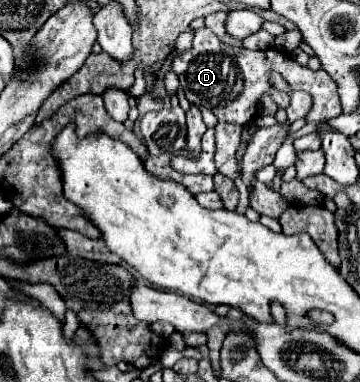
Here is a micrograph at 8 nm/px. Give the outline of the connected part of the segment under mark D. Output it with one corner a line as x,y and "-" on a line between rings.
200,28
194,34
192,48
180,54
172,62
172,70
178,74
180,88
186,94
186,100
196,106
204,106
214,112
214,116
220,122
236,122
240,126
246,126
254,116
258,114
258,102
264,92
268,92
274,102
282,108
288,106
288,94
276,94
276,90
270,84
270,72
278,72
290,86
290,90
304,90
314,98
312,112
308,112
306,120
330,120
342,114
340,98
336,84
324,70
310,70
306,66
300,66
290,54
268,48
268,50
244,50
234,48
218,40
216,34
212,34
210,28

